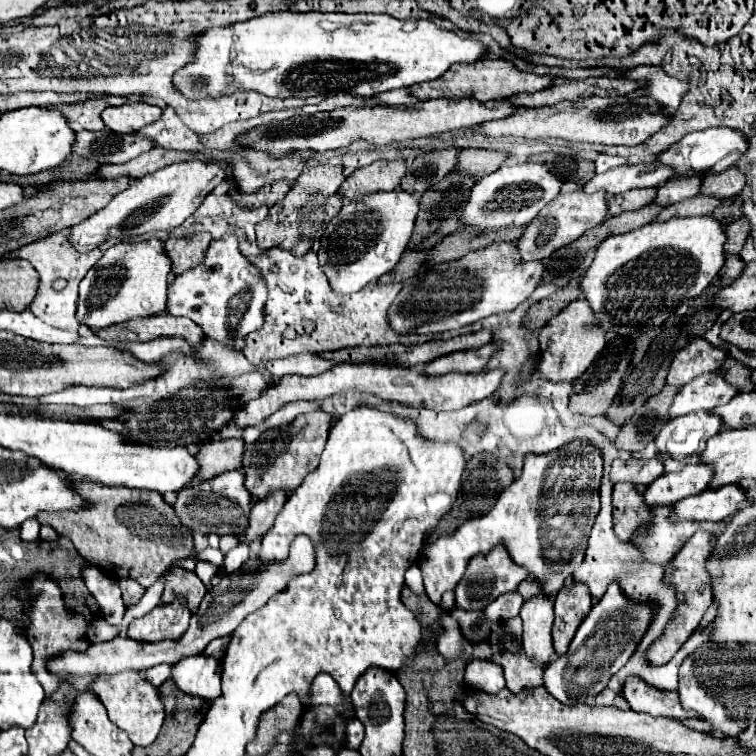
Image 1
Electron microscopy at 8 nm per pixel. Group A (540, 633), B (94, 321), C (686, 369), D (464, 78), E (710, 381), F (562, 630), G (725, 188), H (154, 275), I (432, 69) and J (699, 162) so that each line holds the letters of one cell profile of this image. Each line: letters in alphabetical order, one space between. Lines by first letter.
A
B H
C
D
E
F
G
I
J

